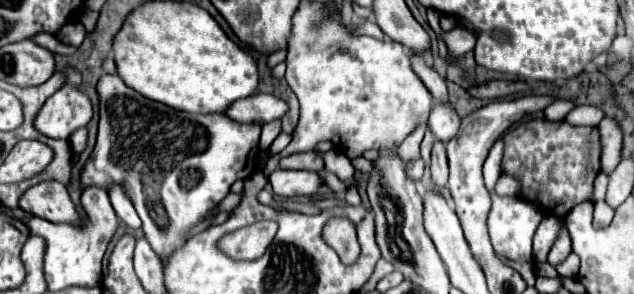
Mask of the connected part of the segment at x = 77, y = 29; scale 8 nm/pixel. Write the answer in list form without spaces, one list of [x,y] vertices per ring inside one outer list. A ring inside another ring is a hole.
[[[77,21],[68,22],[63,26],[63,30],[57,34],[57,38],[65,44],[71,44],[71,46],[81,46],[81,42],[85,40],[86,31],[83,25]]]

